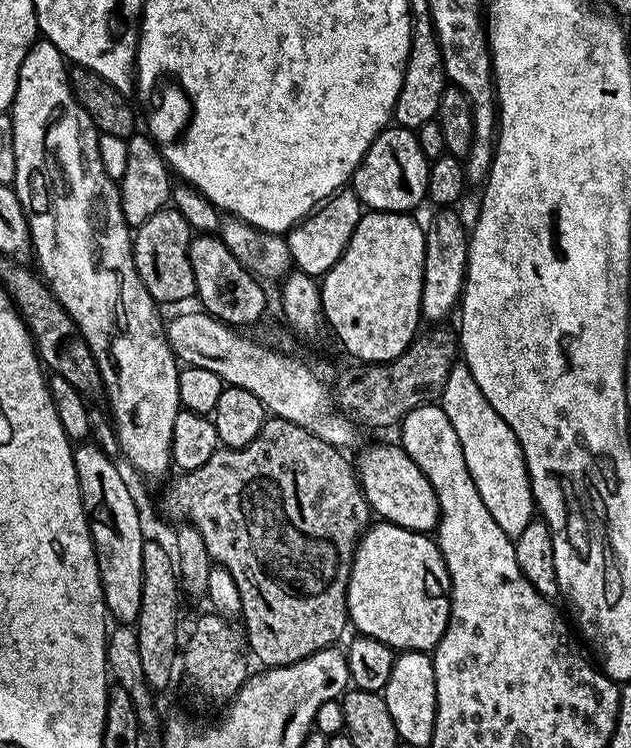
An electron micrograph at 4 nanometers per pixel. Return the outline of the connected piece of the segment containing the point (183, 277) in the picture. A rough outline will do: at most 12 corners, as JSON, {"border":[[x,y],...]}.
{"border":[[158,210],[135,229],[138,278],[161,305],[196,295],[188,216]]}

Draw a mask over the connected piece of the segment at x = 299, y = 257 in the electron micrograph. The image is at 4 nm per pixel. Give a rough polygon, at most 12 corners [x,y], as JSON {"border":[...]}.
{"border":[[345,186],[288,229],[291,263],[323,278],[362,215]]}

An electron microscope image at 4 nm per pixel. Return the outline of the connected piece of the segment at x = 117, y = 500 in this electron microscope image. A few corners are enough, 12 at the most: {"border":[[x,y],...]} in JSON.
{"border":[[93,442],[72,457],[113,621],[142,606],[136,500]]}

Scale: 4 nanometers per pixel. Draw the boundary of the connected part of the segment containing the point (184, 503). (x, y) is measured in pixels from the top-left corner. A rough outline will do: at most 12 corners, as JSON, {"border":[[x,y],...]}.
{"border":[[275,418],[164,496],[281,668],[349,627],[370,509]]}

